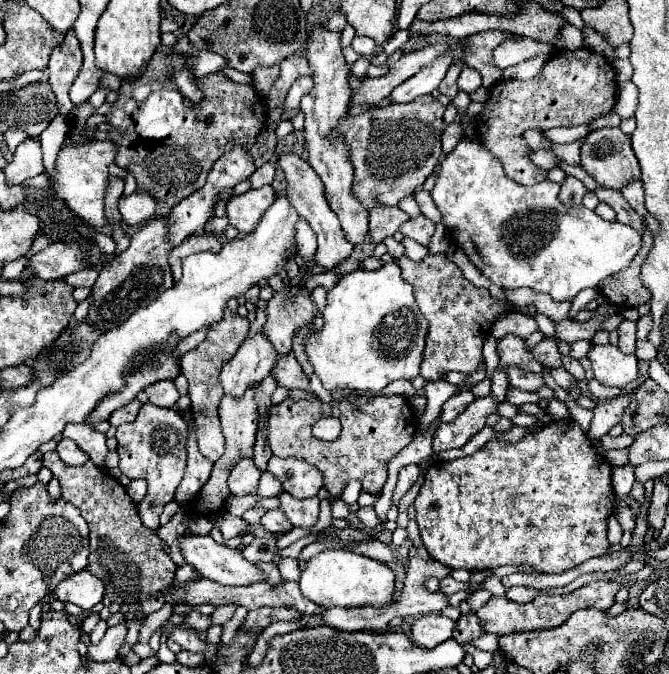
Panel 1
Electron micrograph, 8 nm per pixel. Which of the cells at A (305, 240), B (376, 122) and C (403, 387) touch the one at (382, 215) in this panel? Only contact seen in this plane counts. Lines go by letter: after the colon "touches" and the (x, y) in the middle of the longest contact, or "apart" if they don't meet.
A: apart
B: touches (384, 204)
C: apart

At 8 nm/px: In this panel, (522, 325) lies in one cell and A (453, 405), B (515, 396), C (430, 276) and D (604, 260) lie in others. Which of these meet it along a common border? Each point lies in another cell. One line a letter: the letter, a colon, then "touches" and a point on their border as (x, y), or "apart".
A: apart
B: apart
C: touches (505, 312)
D: apart

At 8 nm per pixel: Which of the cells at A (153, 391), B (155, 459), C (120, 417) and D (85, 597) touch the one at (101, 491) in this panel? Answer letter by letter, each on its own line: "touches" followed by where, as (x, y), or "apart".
A: apart
B: touches (142, 521)
C: apart
D: touches (98, 578)

